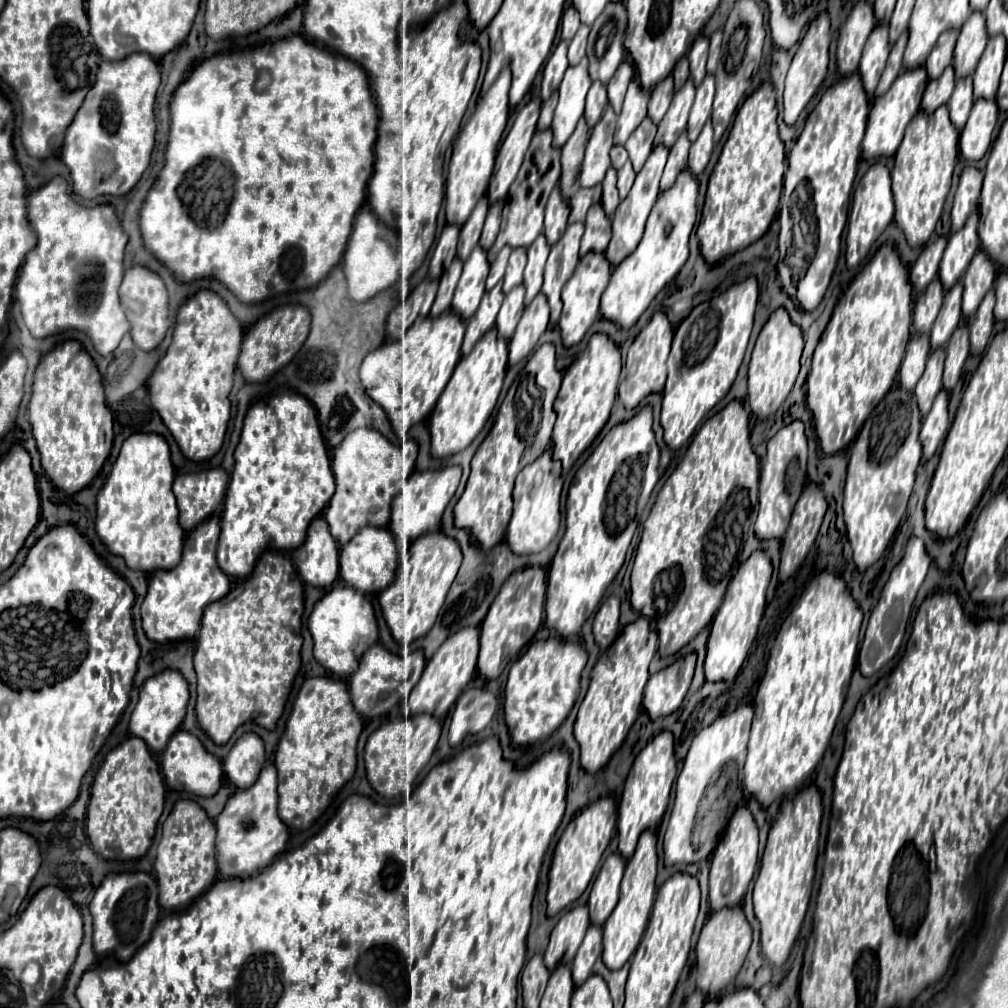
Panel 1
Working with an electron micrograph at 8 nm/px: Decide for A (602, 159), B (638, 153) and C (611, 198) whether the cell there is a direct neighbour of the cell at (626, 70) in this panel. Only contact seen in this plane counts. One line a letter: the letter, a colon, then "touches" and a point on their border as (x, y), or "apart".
A: touches (613, 109)
B: apart
C: apart

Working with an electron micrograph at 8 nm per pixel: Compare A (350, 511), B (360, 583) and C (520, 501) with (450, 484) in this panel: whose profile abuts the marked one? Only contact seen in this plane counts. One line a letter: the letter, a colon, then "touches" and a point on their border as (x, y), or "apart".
A: touches (391, 505)
B: touches (391, 534)
C: apart

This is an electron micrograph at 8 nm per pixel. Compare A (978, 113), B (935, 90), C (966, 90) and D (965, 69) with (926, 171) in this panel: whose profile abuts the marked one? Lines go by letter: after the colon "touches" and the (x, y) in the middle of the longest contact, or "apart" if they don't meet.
A: touches (957, 145)
B: touches (933, 111)
C: touches (950, 119)
D: apart

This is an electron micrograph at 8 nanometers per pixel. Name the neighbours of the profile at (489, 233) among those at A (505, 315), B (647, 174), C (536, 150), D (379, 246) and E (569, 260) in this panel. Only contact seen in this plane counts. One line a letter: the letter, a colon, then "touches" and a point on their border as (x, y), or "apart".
A: apart
B: apart
C: touches (499, 226)
D: apart
E: apart

